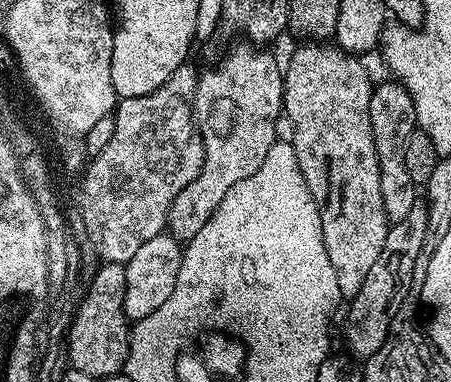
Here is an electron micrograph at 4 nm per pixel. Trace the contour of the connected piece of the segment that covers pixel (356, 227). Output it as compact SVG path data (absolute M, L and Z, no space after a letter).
M303 42L299 45L283 72L283 112L295 123L289 143L295 148L301 174L319 207L321 234L325 238L329 262L333 262L337 274L340 297L350 298L361 290L369 269L377 262L389 227L385 202L381 198L377 146L373 146L373 126L369 118L373 80L367 77L367 68L358 55L344 52L334 43Z

